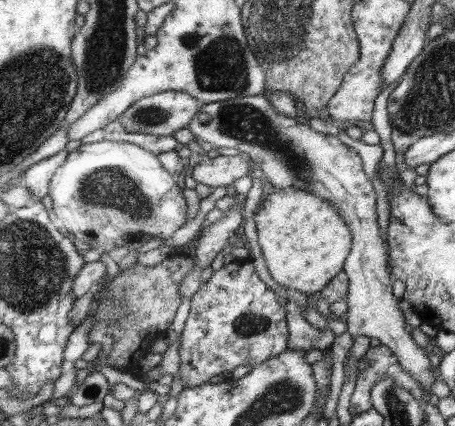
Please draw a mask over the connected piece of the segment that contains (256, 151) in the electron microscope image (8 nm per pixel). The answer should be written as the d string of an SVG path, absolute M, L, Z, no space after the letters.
M250 95L226 99L224 102L202 104L198 114L187 127L200 142L207 142L212 147L234 147L238 151L248 154L262 169L265 179L270 181L274 189L304 188L332 202L336 210L342 215L342 220L350 227L353 235L353 250L345 261L344 273L349 277L347 295L347 325L348 333L355 336L373 337L388 347L400 361L400 365L424 389L429 390L437 382L438 374L435 370L436 355L426 355L424 348L419 347L411 333L406 331L406 320L400 310L399 299L392 293L392 277L386 273L386 249L382 245L378 225L376 225L376 193L372 181L366 177L362 169L362 161L356 150L341 143L336 136L318 133L310 125L300 124L294 117L284 115L278 111L266 96Z

